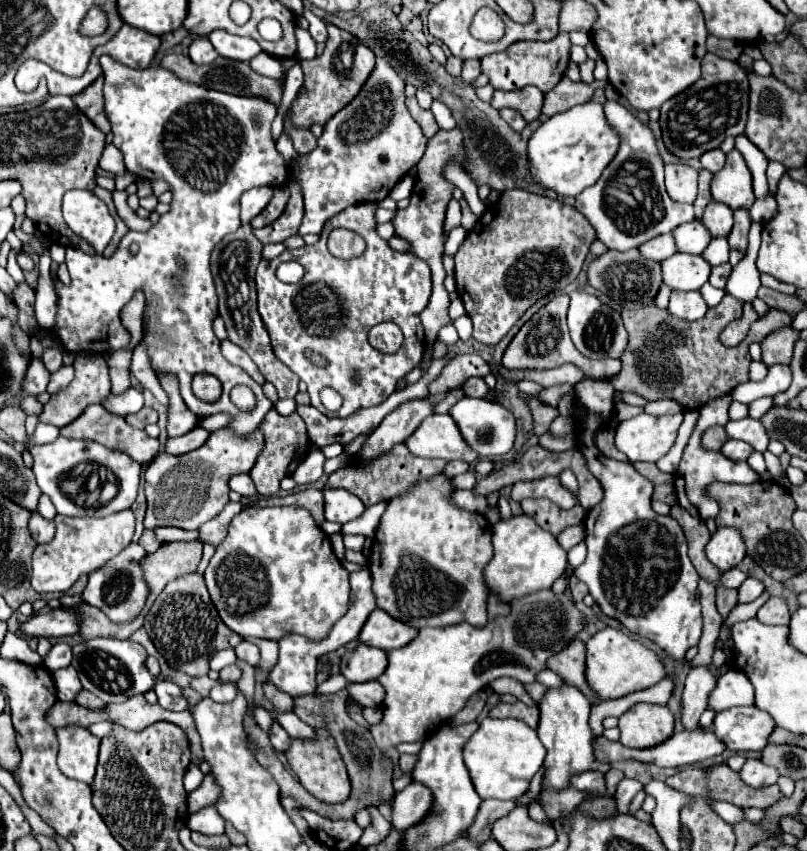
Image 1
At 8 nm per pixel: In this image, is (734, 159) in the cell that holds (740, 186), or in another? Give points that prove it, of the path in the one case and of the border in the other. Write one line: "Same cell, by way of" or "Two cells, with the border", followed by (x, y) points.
Same cell, by way of (738, 173)

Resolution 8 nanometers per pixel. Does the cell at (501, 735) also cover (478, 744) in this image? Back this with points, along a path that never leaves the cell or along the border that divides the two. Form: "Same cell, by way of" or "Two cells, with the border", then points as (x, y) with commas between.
Same cell, by way of (489, 744)

